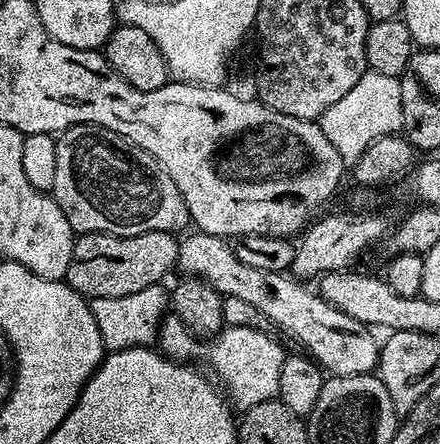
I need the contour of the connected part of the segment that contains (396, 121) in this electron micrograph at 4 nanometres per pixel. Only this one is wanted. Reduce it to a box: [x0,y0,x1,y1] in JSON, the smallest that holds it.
[318,72,402,163]

